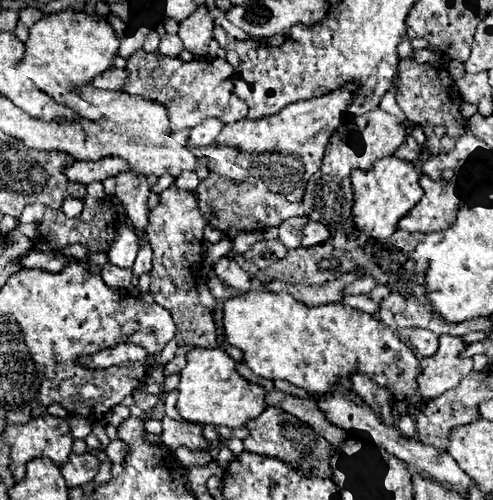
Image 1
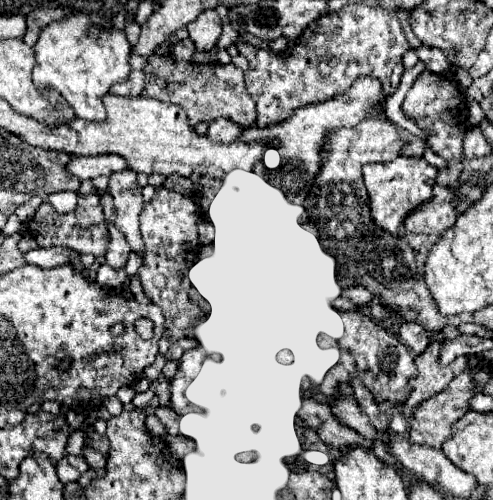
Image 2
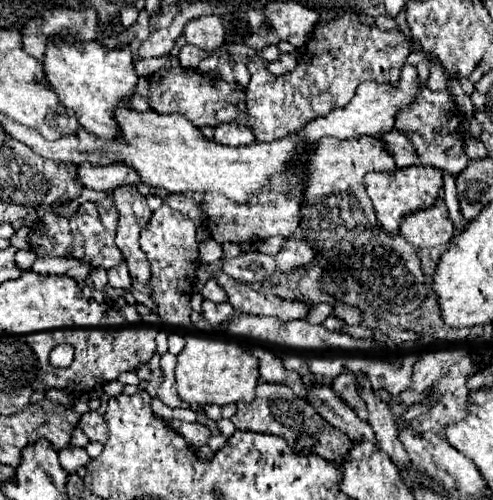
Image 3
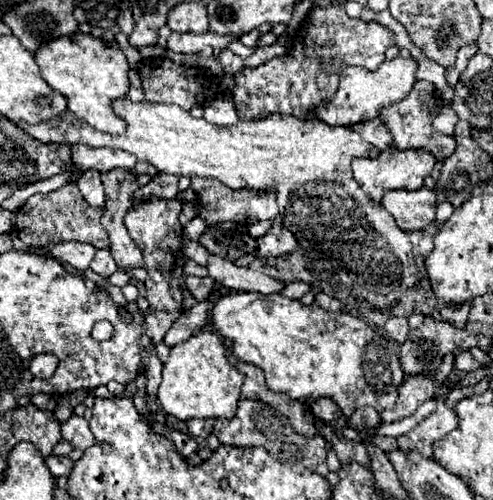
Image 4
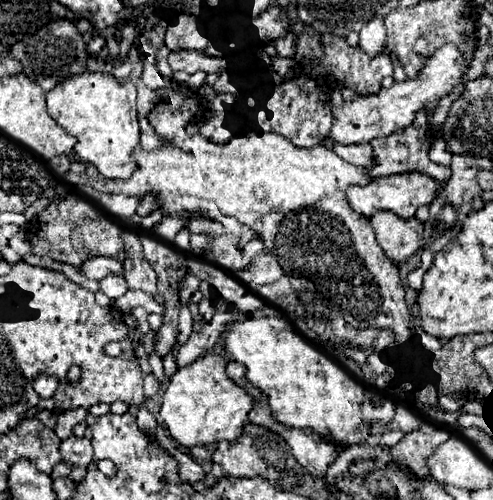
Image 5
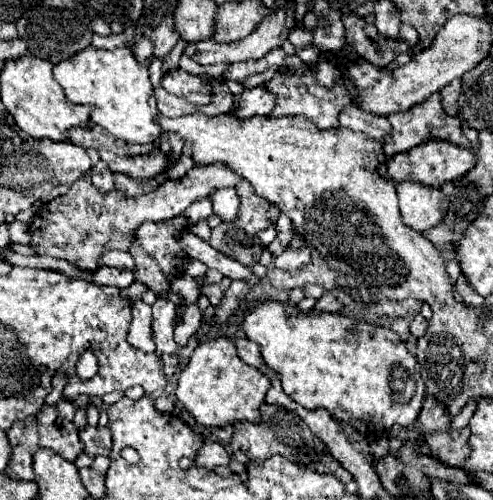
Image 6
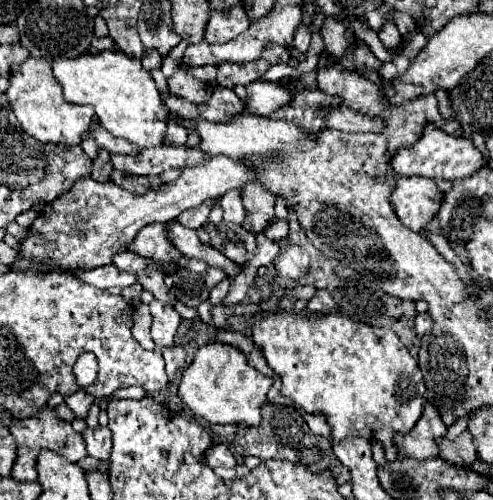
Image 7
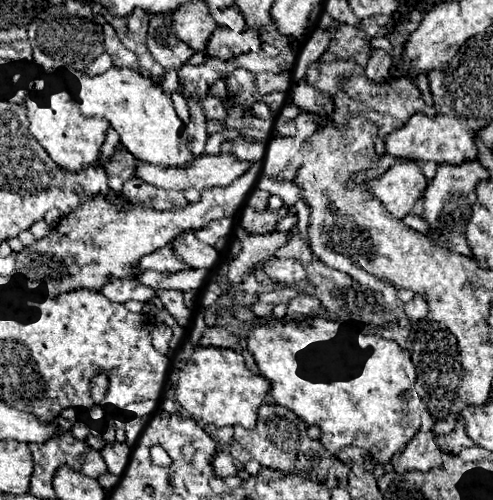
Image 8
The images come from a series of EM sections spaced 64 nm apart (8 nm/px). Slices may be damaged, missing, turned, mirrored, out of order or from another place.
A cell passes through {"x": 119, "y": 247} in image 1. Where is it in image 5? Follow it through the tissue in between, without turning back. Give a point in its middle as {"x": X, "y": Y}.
{"x": 115, "y": 286}

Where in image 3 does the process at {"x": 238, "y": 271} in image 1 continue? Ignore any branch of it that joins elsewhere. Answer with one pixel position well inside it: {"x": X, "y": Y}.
{"x": 211, "y": 291}

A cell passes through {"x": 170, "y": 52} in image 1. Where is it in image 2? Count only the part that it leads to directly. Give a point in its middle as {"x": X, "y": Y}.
{"x": 185, "y": 50}

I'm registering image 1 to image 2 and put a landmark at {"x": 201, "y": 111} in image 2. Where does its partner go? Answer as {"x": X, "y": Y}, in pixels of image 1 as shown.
{"x": 192, "y": 108}

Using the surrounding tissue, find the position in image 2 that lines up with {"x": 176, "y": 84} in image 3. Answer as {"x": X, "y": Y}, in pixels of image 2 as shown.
{"x": 176, "y": 77}

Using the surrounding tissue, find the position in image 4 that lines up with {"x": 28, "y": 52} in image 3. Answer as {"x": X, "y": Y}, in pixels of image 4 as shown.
{"x": 14, "y": 37}

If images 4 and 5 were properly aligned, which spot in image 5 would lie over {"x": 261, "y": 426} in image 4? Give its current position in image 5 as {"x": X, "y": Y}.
{"x": 262, "y": 453}

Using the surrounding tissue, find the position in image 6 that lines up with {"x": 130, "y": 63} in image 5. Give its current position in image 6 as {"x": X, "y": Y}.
{"x": 133, "y": 33}

